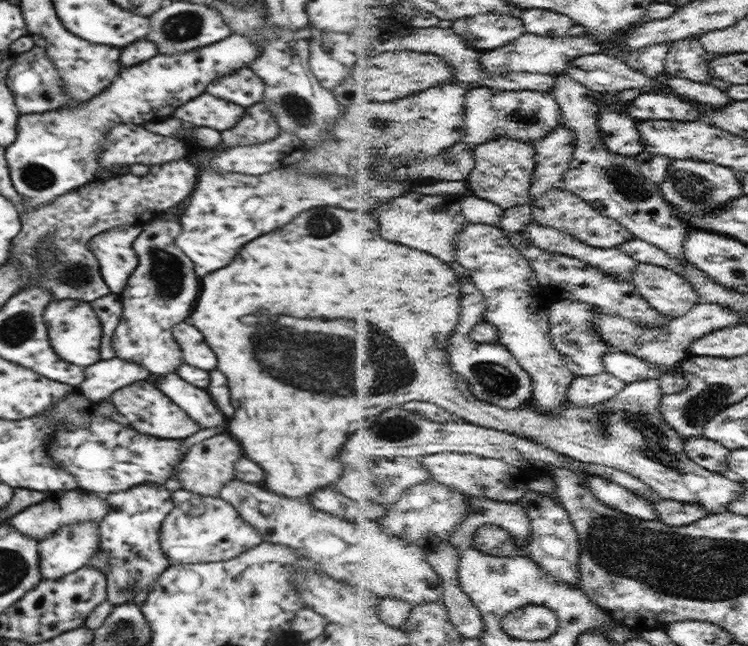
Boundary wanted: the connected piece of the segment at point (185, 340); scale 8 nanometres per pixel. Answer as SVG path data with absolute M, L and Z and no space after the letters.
M180 322L172 328L172 334L182 351L184 363L208 372L217 368L217 356L204 342L200 330L196 330L192 324Z

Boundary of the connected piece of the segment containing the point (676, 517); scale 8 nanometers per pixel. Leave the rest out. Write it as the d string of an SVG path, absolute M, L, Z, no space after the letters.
M660 498L656 501L659 518L670 526L686 526L712 514L703 504Z

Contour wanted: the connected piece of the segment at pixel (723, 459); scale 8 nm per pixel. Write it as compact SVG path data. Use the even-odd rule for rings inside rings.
M704 434L687 439L687 453L698 464L704 465L714 472L723 473L731 469L729 458L732 451L725 444L712 440Z

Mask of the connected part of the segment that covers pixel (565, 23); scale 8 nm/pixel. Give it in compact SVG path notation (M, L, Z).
M542 8L524 10L521 15L528 32L542 36L567 35L568 30L577 24L571 16Z

